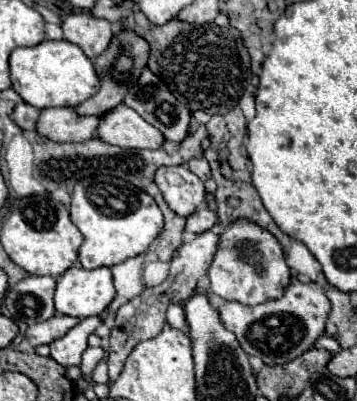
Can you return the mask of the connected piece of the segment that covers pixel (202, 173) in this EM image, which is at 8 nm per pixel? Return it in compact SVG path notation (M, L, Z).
M195 158L195 160L189 160L189 162L187 162L187 168L189 168L193 174L197 174L203 182L205 182L207 178L211 178L209 162L207 162L205 158Z

